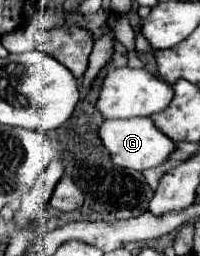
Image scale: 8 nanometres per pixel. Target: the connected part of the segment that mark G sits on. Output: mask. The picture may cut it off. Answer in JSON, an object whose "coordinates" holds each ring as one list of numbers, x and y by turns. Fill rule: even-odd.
{"coordinates":[[129,118,129,120,105,120,99,128,99,136,103,146,109,150,111,160,121,168,133,168,137,172,161,166,173,152,175,142,167,138,151,118]]}

